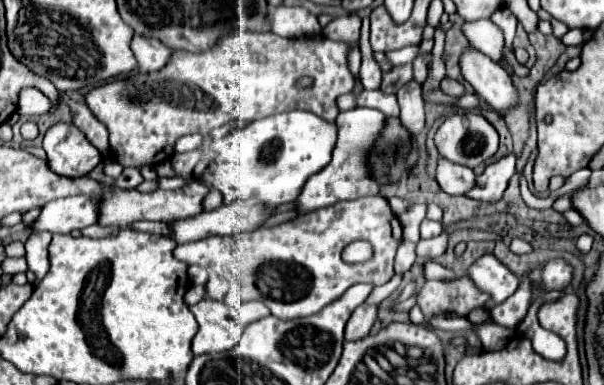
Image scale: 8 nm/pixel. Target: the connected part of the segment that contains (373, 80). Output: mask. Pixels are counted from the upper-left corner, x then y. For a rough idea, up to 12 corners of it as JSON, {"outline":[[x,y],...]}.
{"outline":[[370,18],[360,30],[360,81],[364,89],[378,89],[382,71],[369,43]]}

